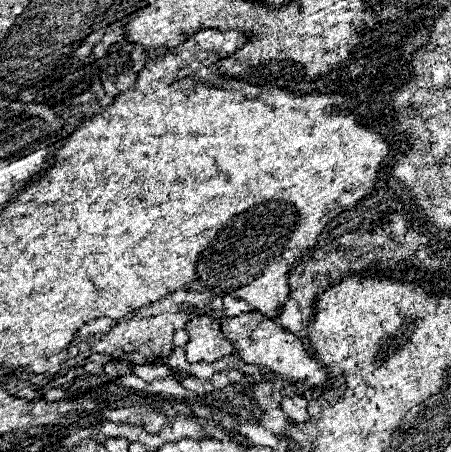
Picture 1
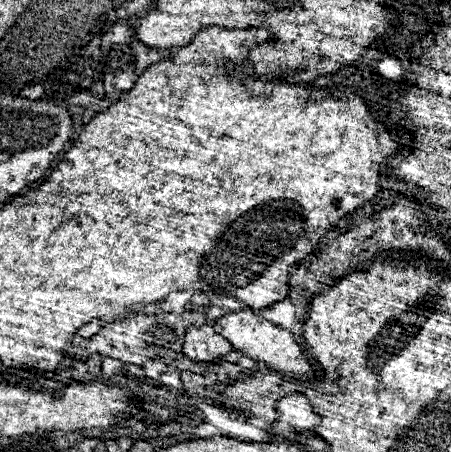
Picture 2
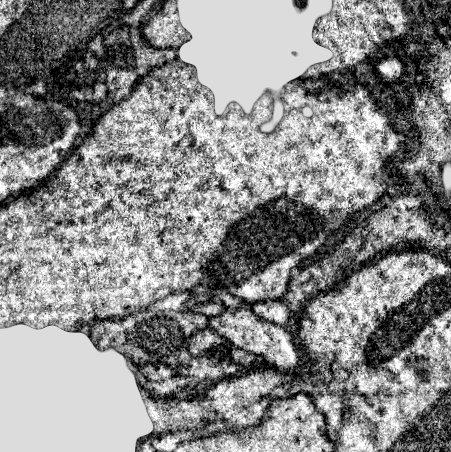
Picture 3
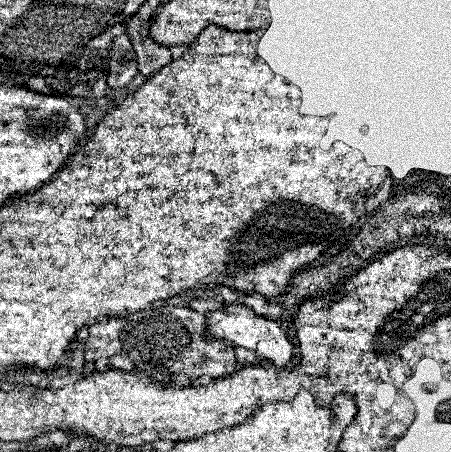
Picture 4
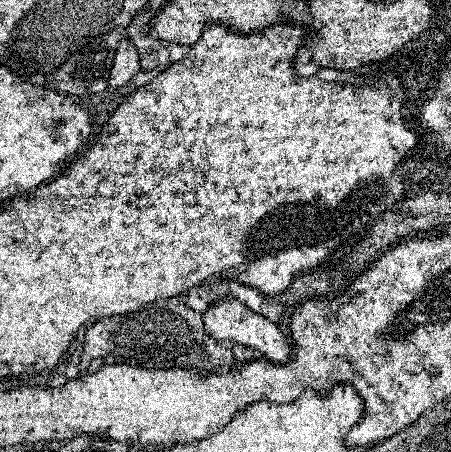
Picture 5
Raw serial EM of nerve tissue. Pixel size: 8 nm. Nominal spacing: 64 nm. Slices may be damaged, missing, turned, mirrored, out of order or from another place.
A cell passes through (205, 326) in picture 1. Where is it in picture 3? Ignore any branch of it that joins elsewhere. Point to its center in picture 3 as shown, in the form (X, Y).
(203, 342)

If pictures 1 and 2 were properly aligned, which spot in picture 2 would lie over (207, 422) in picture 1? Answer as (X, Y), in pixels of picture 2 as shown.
(207, 422)

